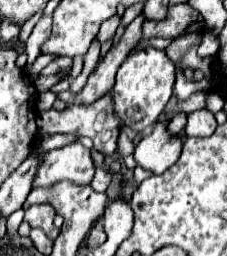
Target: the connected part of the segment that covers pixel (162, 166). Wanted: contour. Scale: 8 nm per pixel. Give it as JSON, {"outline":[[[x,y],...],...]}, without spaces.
{"outline":[[[157,121],[149,135],[145,135],[133,151],[137,165],[151,171],[153,175],[165,173],[179,157],[183,141],[167,131],[165,121]]]}

